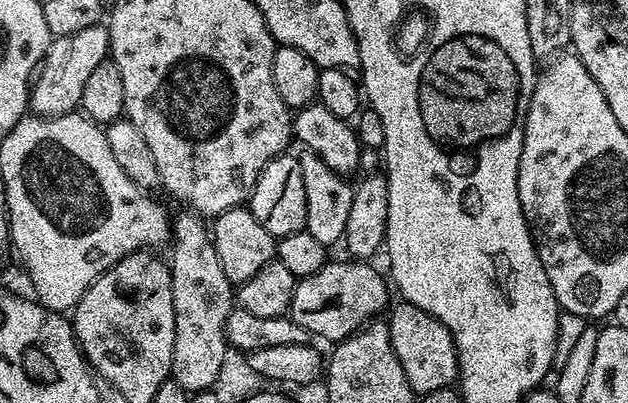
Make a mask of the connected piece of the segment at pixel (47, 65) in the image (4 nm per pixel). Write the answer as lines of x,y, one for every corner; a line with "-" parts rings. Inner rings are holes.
103,23
85,27
85,31
77,31
77,35
54,38
31,87
30,112
40,117
60,117
76,112
83,99
85,79
89,79
89,75
97,68
97,63
108,60
110,47
107,25

